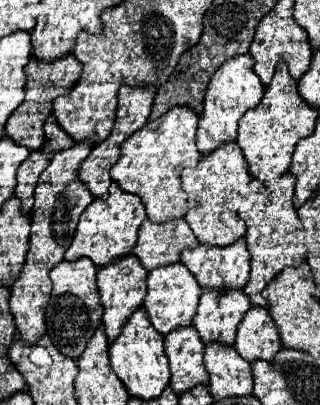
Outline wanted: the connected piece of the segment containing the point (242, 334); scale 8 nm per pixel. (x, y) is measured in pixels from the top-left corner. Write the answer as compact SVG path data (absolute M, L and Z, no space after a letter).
M252 306L246 312L244 320L238 326L234 348L248 362L254 362L256 358L272 362L272 358L280 350L280 336L266 308Z

